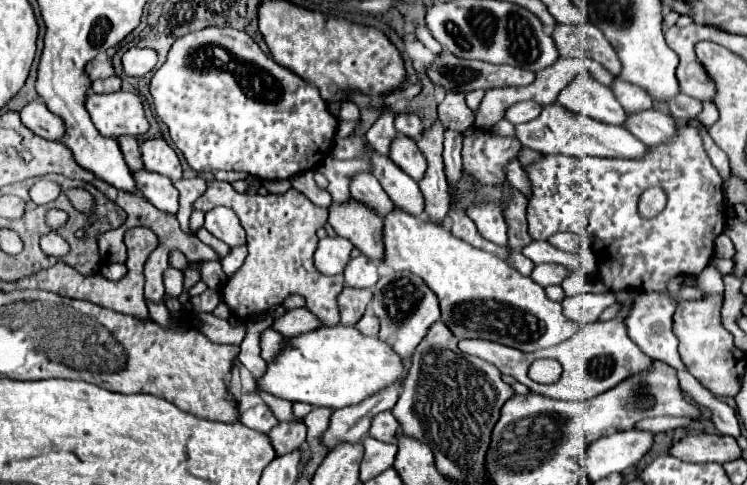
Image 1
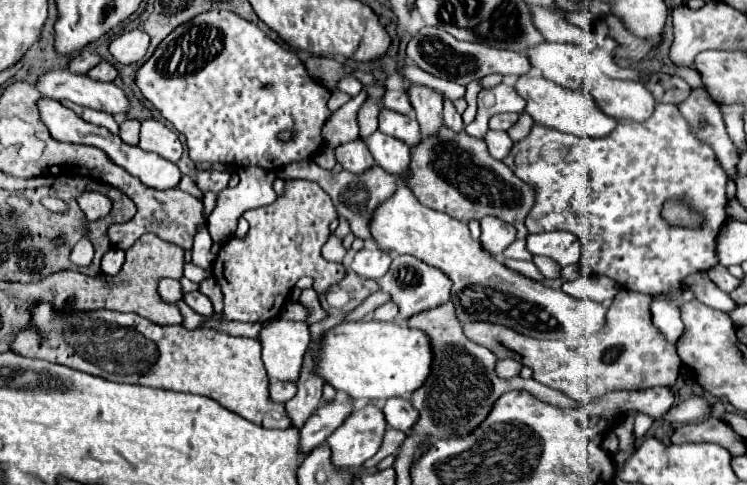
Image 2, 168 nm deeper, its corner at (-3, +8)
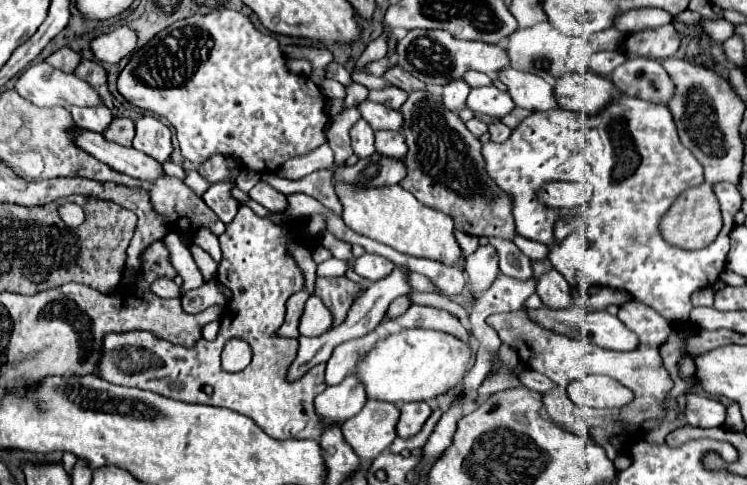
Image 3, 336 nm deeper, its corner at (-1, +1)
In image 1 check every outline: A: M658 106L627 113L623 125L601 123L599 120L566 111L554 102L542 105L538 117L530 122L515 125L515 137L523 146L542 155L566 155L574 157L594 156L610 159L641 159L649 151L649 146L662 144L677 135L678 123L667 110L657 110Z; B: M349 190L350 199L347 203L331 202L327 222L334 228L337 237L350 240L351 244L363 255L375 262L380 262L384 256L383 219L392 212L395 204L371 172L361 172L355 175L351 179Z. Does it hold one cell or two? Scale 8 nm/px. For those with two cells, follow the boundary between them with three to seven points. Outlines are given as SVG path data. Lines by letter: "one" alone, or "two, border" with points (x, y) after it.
A: two, border (622, 125), (635, 135), (648, 146)
B: two, border (350, 197), (352, 196), (370, 206), (383, 218)

